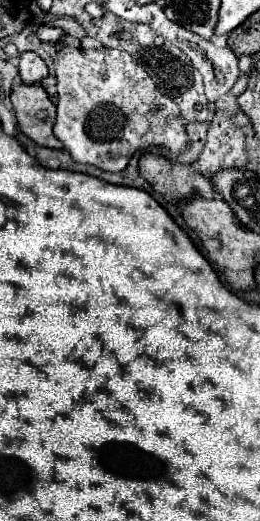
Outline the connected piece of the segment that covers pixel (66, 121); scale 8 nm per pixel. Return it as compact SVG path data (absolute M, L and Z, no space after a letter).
M62 47L54 59L56 67L56 87L58 87L58 113L54 121L54 135L62 141L64 149L72 155L78 163L88 163L94 167L100 167L104 171L118 173L122 171L130 157L136 151L144 151L150 145L166 145L170 151L178 153L186 145L186 131L180 123L180 111L178 105L162 95L150 75L132 61L132 57L126 51L118 49L74 49L74 47Z

